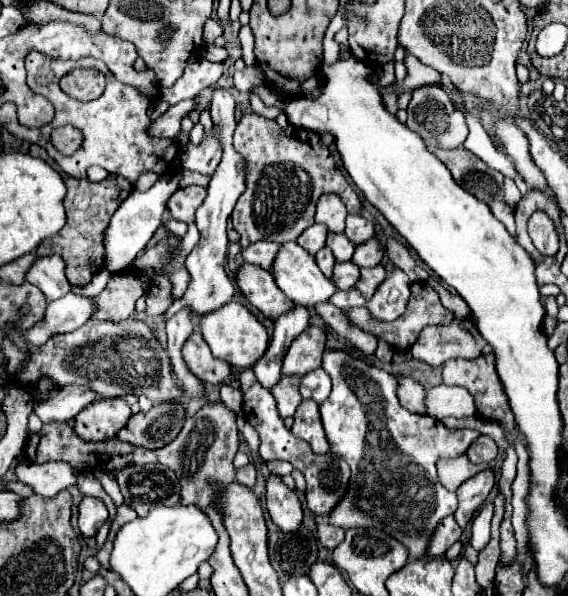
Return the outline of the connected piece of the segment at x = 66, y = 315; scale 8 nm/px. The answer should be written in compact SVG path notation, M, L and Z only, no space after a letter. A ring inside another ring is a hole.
M68 293L62 299L50 301L46 309L46 317L42 323L38 323L30 333L26 333L26 339L36 345L44 343L54 333L68 333L78 327L82 327L92 315L96 313L98 305L94 297L80 297L74 293Z

